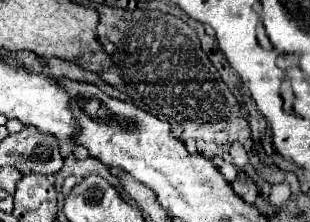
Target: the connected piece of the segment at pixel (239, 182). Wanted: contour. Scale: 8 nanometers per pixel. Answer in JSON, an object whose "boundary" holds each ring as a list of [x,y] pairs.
{"boundary":[[[244,175],[244,177],[238,177],[234,183],[232,183],[232,189],[236,195],[240,195],[248,205],[254,205],[256,197],[258,197],[258,187]]]}

